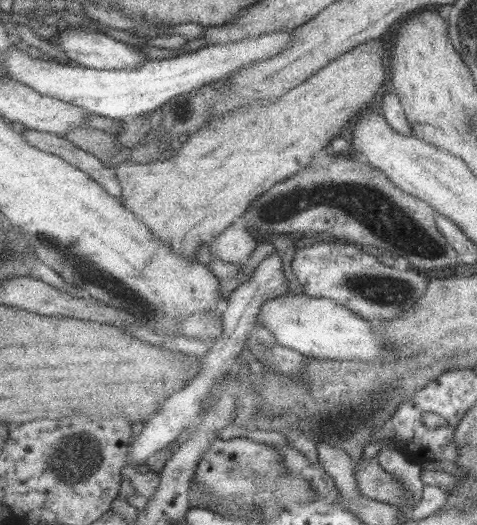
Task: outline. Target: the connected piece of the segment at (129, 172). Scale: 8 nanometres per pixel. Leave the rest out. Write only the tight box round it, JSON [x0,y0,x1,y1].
[114,38,387,261]

